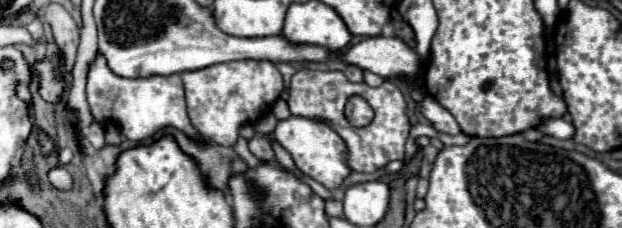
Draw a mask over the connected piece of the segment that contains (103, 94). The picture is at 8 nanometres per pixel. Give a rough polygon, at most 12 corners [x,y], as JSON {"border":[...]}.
{"border":[[96,55],[88,103],[126,139],[192,127],[180,75],[124,79]]}

